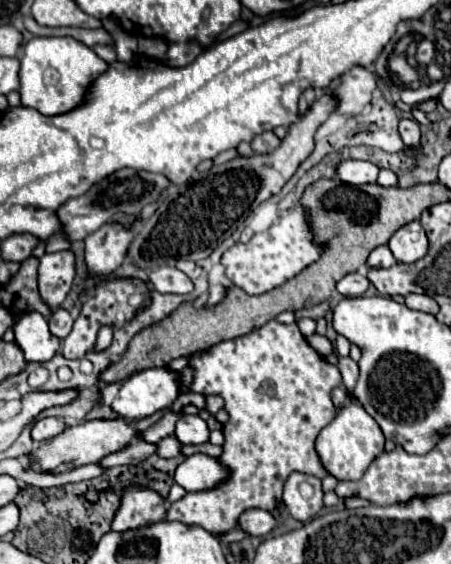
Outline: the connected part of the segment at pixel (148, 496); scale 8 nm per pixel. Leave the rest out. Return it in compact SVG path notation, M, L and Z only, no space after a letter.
M129 486L123 492L121 508L115 514L111 530L125 532L125 530L137 530L141 526L151 526L153 522L165 518L165 510L167 510L165 502L157 492Z

